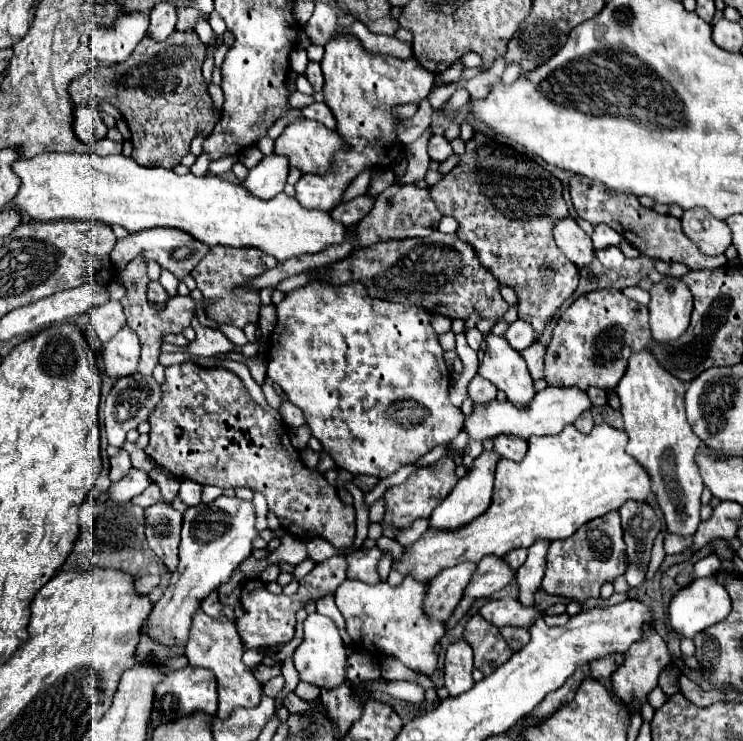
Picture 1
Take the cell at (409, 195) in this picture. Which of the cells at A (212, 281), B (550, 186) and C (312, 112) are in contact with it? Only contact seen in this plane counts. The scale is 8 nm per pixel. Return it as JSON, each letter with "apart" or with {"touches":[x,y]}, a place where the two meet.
{"A":{"touches":[261,273]},"B":{"touches":[435,202]},"C":"apart"}

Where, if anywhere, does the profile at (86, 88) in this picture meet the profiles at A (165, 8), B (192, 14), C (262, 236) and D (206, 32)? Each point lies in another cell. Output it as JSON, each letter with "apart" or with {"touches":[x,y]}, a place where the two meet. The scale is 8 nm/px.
{"A":{"touches":[162,39]},"B":{"touches":[184,31]},"C":{"touches":[149,167]},"D":{"touches":[199,38]}}

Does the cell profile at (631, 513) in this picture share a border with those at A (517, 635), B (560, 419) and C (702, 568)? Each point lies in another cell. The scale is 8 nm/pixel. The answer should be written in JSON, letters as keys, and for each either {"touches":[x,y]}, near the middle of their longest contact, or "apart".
{"A":"apart","B":"apart","C":"apart"}

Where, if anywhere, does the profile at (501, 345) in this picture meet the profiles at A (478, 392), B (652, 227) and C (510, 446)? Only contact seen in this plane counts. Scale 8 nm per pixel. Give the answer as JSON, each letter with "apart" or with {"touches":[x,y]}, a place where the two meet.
{"A":{"touches":[488,379]},"B":"apart","C":"apart"}

